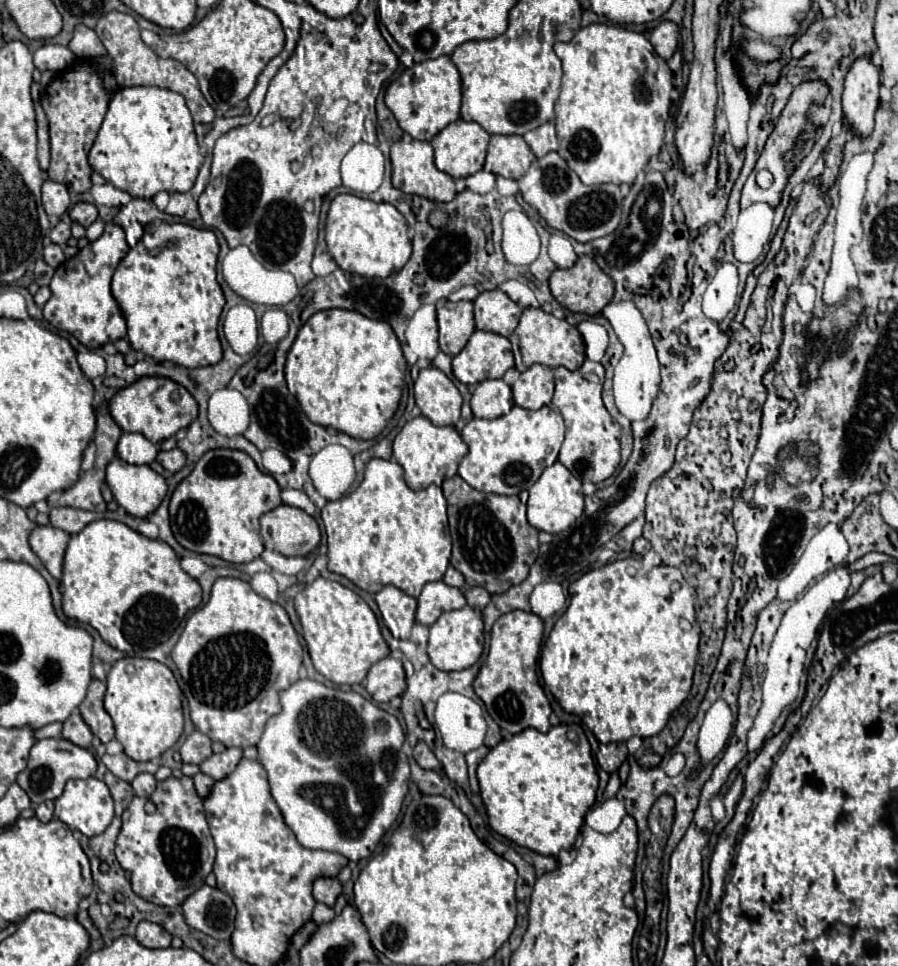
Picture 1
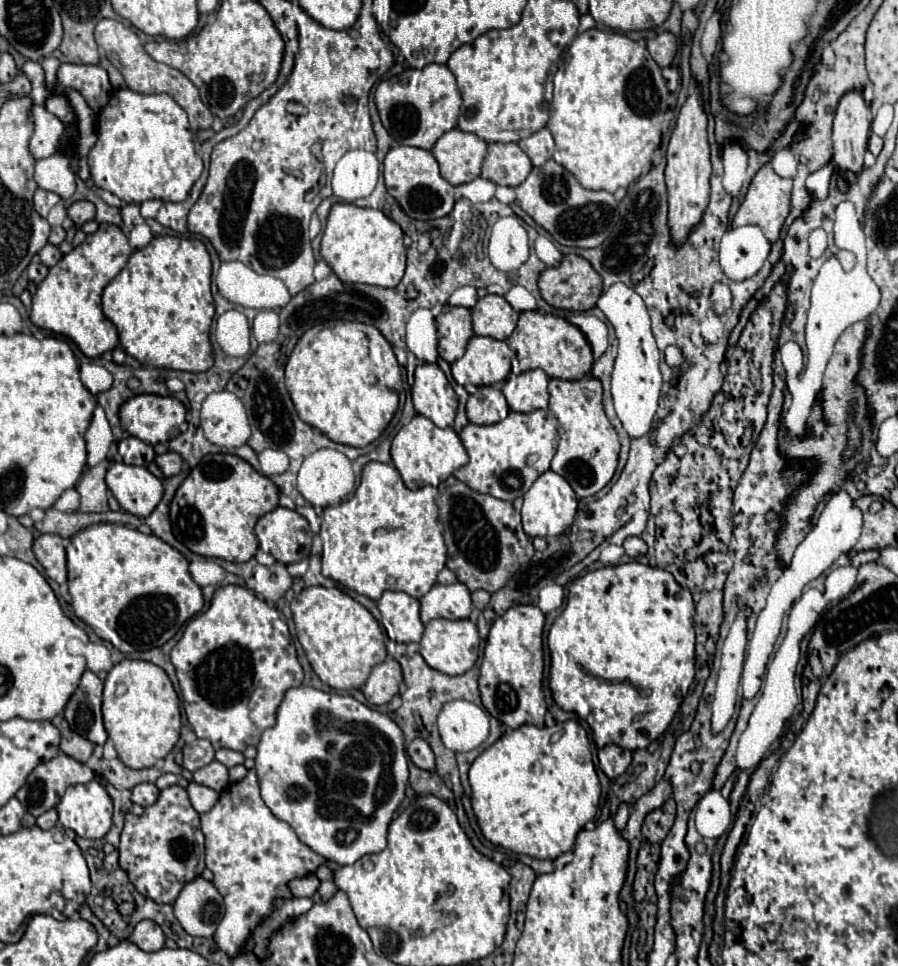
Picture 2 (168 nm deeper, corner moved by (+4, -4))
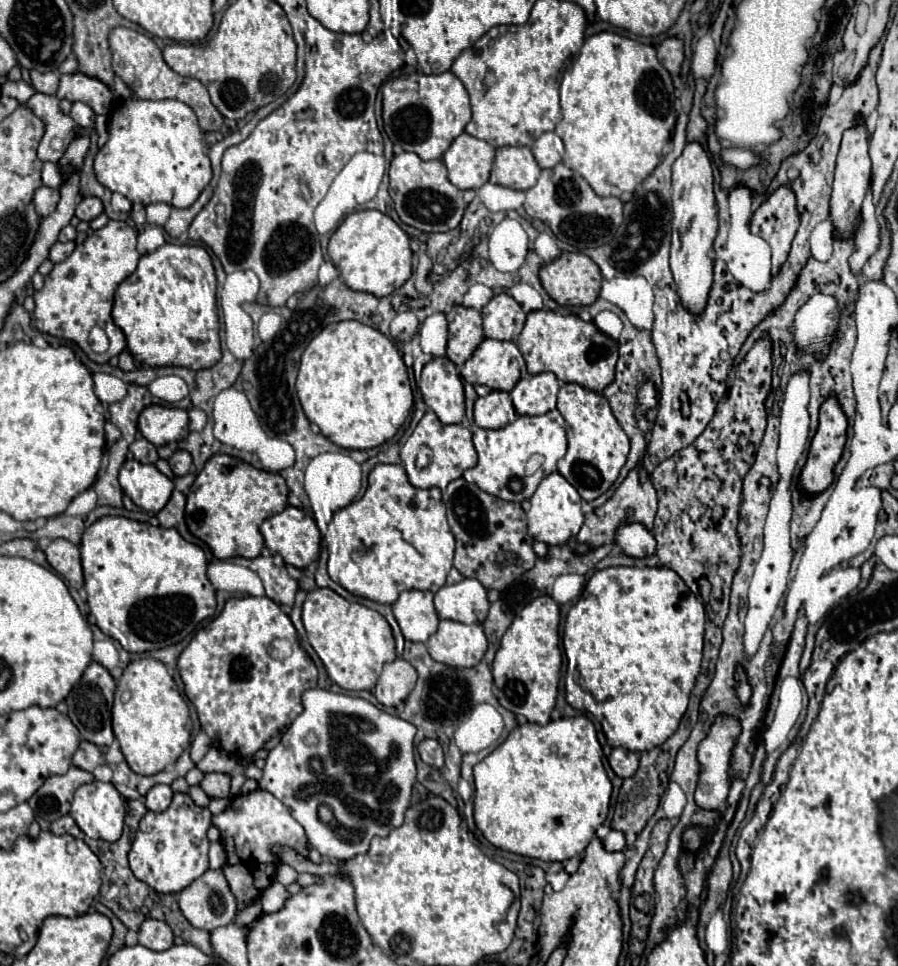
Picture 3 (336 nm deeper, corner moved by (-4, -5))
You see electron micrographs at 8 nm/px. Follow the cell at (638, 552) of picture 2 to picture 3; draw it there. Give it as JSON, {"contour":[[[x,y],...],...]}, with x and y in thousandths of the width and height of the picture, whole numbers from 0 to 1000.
{"contour":[[[703,541],[703,543],[694,543],[687,550],[685,560],[694,566],[696,575],[700,577],[725,577],[729,572],[729,556],[725,554],[725,550],[720,550],[716,543],[712,541]]]}

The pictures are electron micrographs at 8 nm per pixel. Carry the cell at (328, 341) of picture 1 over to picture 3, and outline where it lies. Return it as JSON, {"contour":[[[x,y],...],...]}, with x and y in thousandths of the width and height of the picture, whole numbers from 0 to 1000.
{"contour":[[[378,332],[375,341],[362,339],[346,351],[335,367],[329,401],[342,434],[382,465],[415,465],[433,457],[460,423],[460,405],[447,365],[422,341],[400,332]]]}

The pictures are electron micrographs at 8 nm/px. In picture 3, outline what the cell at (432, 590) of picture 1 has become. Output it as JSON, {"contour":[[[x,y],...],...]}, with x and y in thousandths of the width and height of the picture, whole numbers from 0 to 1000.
{"contour":[[[516,599],[507,606],[493,606],[484,614],[484,633],[489,641],[511,645],[538,645],[542,639],[542,612],[531,599]]]}

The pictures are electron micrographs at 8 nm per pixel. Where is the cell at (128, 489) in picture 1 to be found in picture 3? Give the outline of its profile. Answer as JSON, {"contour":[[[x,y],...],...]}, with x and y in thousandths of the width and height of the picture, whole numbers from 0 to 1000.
{"contour":[[[141,475],[133,488],[137,510],[157,527],[177,531],[193,510],[193,500],[173,481],[159,481]]]}

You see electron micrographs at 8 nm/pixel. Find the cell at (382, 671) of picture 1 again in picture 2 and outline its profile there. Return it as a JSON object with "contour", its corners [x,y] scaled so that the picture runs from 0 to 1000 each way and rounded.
{"contour":[[[431,681],[429,685],[420,687],[413,694],[413,700],[406,706],[404,718],[411,729],[418,729],[418,731],[433,729],[435,723],[444,716],[447,706],[449,706],[449,700],[447,700],[444,685],[440,681]]]}

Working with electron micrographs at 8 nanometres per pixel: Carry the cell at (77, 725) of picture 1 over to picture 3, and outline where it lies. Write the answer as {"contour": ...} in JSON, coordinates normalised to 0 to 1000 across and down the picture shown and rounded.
{"contour":[[[90,767],[88,775],[81,782],[81,792],[88,796],[95,796],[95,798],[104,798],[112,790],[115,790],[112,775],[99,767]]]}

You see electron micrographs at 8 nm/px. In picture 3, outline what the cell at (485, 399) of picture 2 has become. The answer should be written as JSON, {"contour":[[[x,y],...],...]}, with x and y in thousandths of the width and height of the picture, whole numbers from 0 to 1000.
{"contour":[[[547,405],[529,415],[529,438],[538,444],[556,444],[573,434],[573,423],[567,407]]]}

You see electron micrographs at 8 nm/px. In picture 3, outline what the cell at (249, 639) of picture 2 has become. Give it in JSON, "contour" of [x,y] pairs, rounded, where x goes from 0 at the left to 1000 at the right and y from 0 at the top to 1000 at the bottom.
{"contour":[[[273,616],[273,618],[257,618],[257,620],[253,620],[248,633],[246,633],[233,647],[224,649],[224,651],[219,653],[219,657],[213,661],[213,666],[204,672],[204,676],[199,678],[197,688],[199,688],[199,699],[202,699],[204,707],[206,707],[206,717],[208,717],[210,726],[217,730],[217,736],[219,736],[219,740],[222,740],[222,746],[224,746],[226,757],[235,763],[237,771],[251,775],[253,780],[257,780],[257,782],[264,784],[264,786],[266,786],[266,784],[277,784],[277,782],[282,782],[284,777],[288,777],[288,775],[293,773],[293,769],[295,769],[297,765],[311,761],[311,759],[324,748],[324,744],[329,744],[329,740],[333,740],[333,736],[337,736],[337,730],[335,730],[335,719],[337,719],[337,715],[349,713],[349,711],[353,709],[353,690],[351,690],[351,686],[349,686],[346,680],[335,672],[333,659],[331,659],[331,653],[329,653],[324,641],[322,641],[322,639],[313,633],[313,628],[306,626],[300,618],[280,618],[280,616]]]}

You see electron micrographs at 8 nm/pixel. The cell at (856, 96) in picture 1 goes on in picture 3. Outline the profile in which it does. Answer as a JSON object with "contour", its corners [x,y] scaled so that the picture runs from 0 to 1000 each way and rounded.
{"contour":[[[954,127],[952,131],[939,138],[939,146],[934,152],[934,163],[932,163],[932,175],[930,175],[930,189],[928,189],[928,200],[925,200],[925,225],[928,225],[928,233],[934,245],[943,245],[950,239],[968,187],[970,187],[968,138],[963,134],[963,127]]]}

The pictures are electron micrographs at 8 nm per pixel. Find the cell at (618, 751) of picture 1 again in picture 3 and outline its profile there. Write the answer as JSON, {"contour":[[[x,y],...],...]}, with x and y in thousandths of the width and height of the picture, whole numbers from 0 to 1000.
{"contour":[[[683,775],[683,780],[678,782],[678,792],[687,804],[698,806],[712,794],[712,780],[705,780],[698,775]]]}

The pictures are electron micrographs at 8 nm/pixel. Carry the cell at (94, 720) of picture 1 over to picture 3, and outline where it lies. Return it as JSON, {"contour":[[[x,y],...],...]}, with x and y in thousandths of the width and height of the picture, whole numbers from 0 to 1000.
{"contour":[[[101,686],[97,690],[97,695],[92,697],[90,705],[81,711],[79,719],[75,722],[75,730],[77,730],[77,744],[81,746],[81,751],[88,755],[90,763],[117,773],[124,771],[128,767],[126,755],[124,755],[124,732],[126,732],[126,717],[128,717],[128,705],[121,699],[121,695],[110,688],[110,686]]]}

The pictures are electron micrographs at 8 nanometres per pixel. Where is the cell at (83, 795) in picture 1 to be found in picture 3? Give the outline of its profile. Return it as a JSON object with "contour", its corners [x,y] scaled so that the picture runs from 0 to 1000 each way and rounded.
{"contour":[[[104,808],[84,819],[77,844],[97,866],[128,871],[137,860],[139,827],[126,811]]]}

